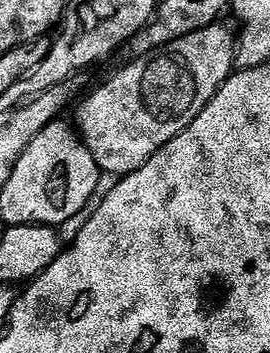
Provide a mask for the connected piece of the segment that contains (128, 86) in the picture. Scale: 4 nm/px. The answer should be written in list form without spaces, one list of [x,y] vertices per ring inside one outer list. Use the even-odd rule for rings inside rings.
[[[215,22],[204,30],[196,30],[196,34],[176,38],[176,42],[168,42],[164,47],[129,62],[131,64],[127,68],[120,69],[111,80],[104,81],[90,97],[87,95],[77,105],[78,135],[88,146],[92,158],[96,158],[99,169],[119,178],[144,166],[144,162],[148,162],[152,154],[172,142],[172,138],[183,132],[194,121],[196,114],[200,114],[200,110],[204,110],[204,106],[212,102],[222,83],[235,71],[236,36],[222,22]]]

